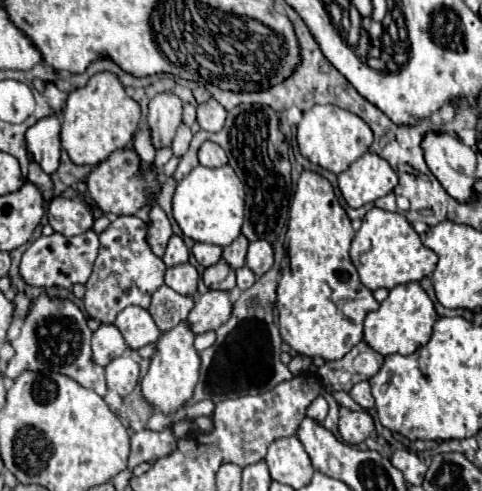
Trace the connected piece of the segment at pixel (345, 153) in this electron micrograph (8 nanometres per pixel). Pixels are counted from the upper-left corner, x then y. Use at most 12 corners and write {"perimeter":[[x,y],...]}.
{"perimeter":[[314,105],[296,141],[338,175],[368,151],[372,131],[336,105]]}

